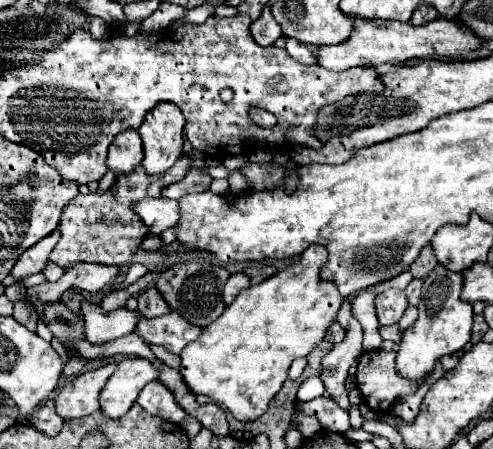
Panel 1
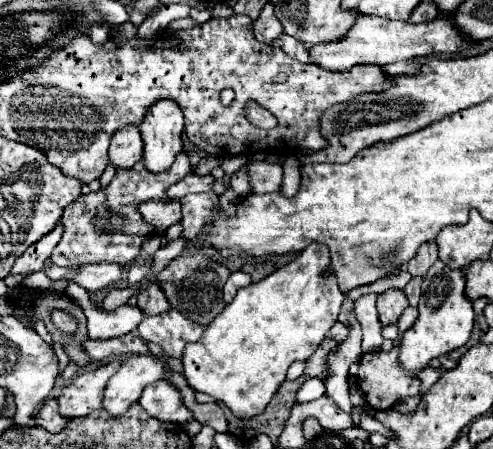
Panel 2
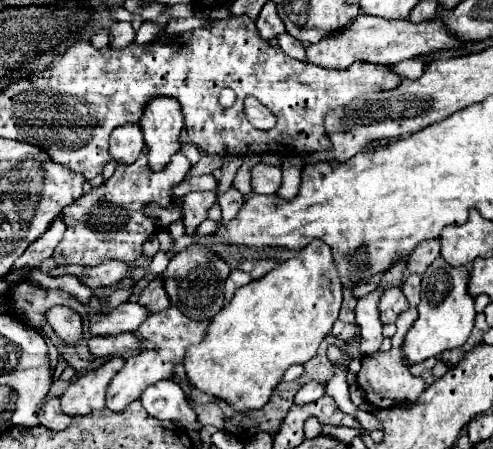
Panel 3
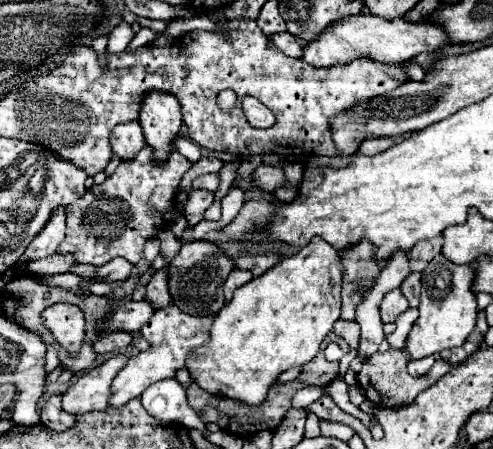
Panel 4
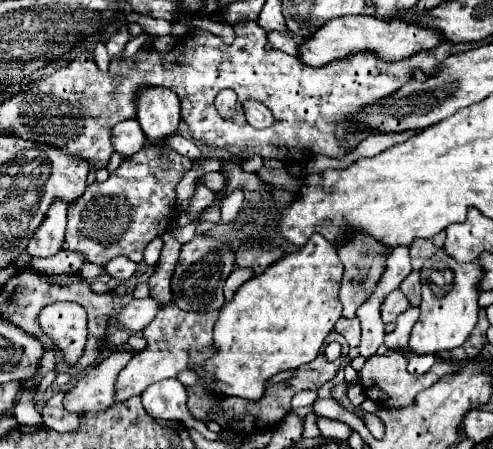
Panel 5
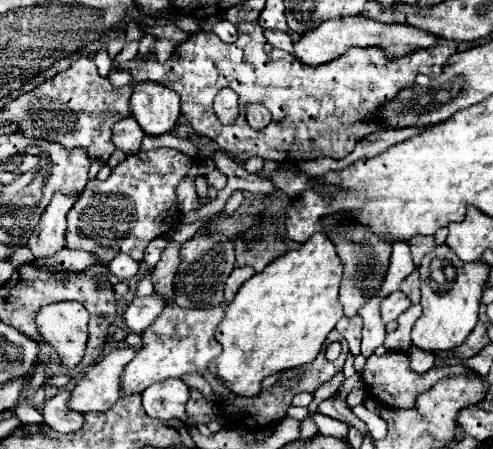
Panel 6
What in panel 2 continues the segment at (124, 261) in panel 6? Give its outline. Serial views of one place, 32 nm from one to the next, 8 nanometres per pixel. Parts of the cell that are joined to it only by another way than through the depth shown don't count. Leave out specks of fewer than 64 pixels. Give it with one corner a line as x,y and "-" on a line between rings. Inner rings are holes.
84,264
78,266
76,270
70,270
66,276
62,276
58,282
54,282
50,288
38,288
36,292
64,292
68,282
74,282
82,288
86,288
88,292
96,292
102,290
106,286
110,286
112,282
120,280
122,276
122,266
118,264

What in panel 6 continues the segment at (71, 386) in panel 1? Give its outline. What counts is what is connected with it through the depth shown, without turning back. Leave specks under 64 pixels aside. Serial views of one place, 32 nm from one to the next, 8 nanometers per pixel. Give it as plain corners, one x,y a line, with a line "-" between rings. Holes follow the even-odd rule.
116,348
102,362
94,364
70,392
68,408
82,414
90,410
104,412
112,408
120,398
120,374
134,356
136,350
132,348

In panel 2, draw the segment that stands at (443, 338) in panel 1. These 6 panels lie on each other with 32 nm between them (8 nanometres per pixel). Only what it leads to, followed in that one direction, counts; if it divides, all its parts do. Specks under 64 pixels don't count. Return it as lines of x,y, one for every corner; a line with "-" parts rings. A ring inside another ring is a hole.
436,262
422,282
422,296
420,296
420,316
410,330
404,332
400,342
400,356
398,362
408,376
418,376
424,368
428,368
430,360
448,354
452,350
462,348
472,332
474,324
474,310
472,302
464,296
464,272
450,270
444,262

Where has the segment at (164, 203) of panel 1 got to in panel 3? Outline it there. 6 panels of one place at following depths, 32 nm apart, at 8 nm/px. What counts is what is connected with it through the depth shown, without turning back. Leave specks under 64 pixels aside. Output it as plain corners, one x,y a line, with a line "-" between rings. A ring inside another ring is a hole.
172,202
172,208
160,208
156,204
150,204
144,212
148,212
148,216
152,216
160,224
160,228
168,228
172,222
182,218
180,202

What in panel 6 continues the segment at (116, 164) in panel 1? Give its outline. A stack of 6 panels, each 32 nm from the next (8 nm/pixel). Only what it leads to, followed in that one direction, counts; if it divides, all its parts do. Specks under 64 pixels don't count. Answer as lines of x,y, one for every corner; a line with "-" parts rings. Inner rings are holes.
132,116
116,122
112,128
112,142
124,154
138,152
142,146
142,138
144,138
144,130
140,128
140,124

